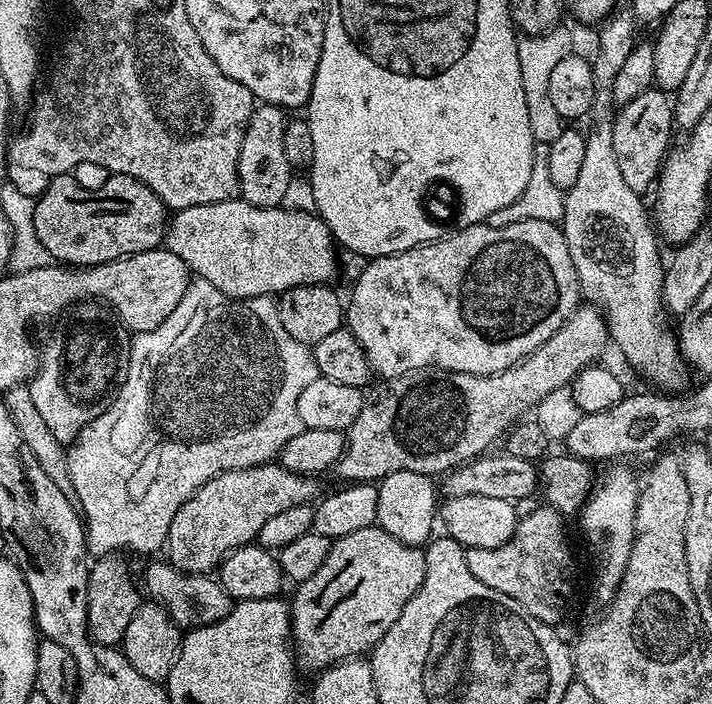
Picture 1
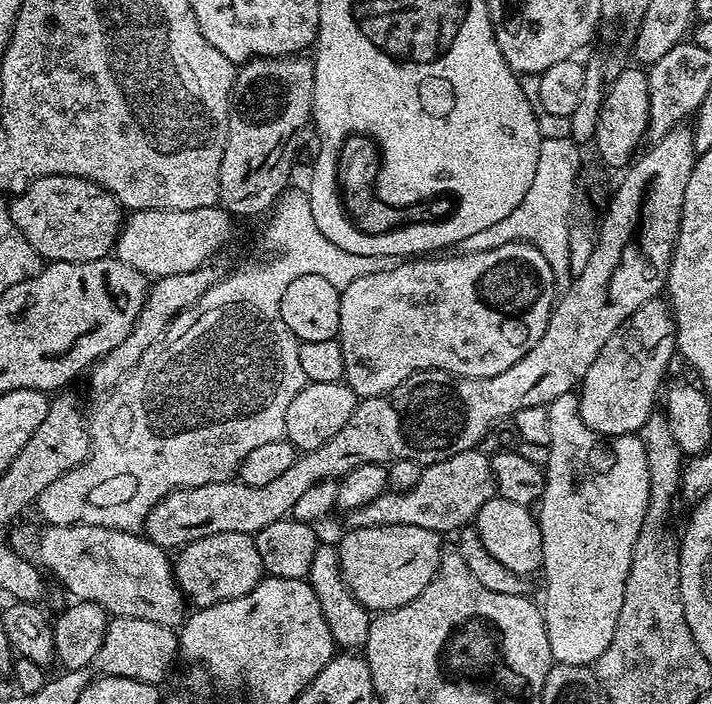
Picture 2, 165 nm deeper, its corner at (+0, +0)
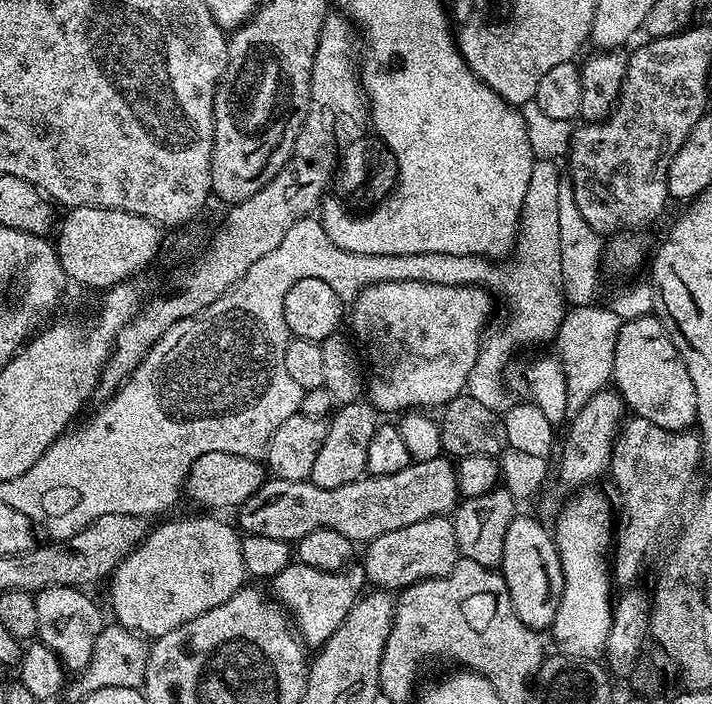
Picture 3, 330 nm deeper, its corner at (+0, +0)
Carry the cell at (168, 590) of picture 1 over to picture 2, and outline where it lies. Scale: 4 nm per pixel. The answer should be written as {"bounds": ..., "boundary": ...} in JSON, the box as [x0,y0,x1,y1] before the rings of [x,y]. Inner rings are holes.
{"bounds":[10,524,186,629],"boundary":[[[89,524],[43,527],[13,527],[10,545],[13,551],[32,561],[51,579],[53,576],[72,598],[94,602],[112,616],[154,622],[163,628],[175,629],[183,625],[186,597],[176,582],[173,561],[165,549],[150,542],[147,536]]]}

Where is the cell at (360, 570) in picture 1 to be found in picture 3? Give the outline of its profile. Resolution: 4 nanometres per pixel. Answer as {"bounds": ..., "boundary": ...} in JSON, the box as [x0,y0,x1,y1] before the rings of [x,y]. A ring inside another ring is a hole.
{"bounds":[362,515,461,590],"boundary":[[[447,515],[426,518],[422,522],[414,522],[414,526],[402,526],[402,530],[390,530],[390,534],[382,534],[378,538],[367,541],[362,559],[364,575],[369,585],[380,590],[403,590],[420,580],[433,580],[439,576],[449,576],[454,570],[456,561],[461,559],[456,545],[456,535],[451,519]]]}

